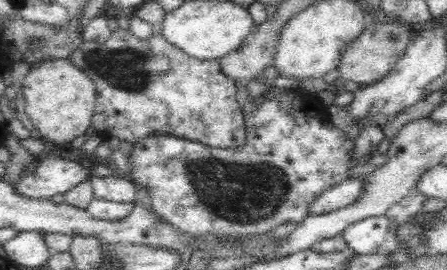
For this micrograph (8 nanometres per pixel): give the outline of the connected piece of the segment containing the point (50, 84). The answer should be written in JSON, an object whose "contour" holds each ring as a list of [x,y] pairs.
{"contour":[[[52,59],[31,68],[23,81],[26,114],[43,139],[59,146],[85,134],[92,125],[97,88],[67,59]]]}

